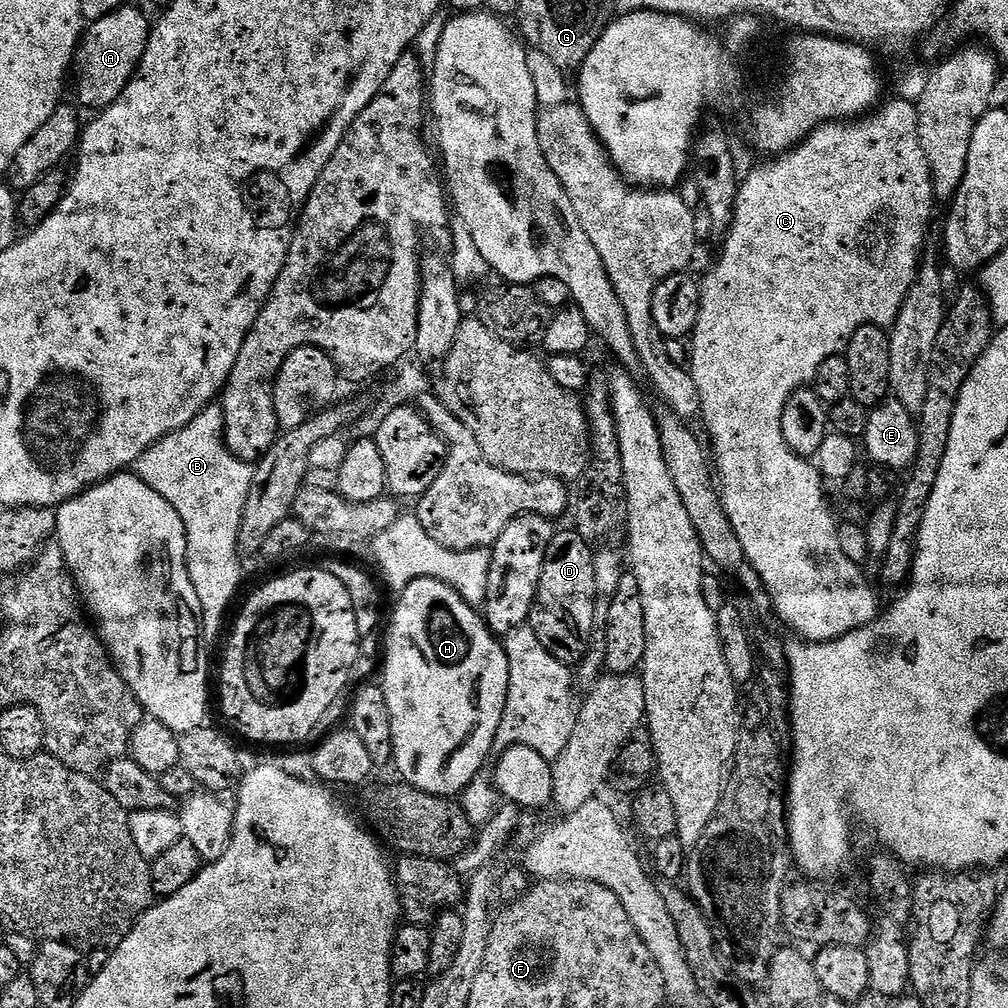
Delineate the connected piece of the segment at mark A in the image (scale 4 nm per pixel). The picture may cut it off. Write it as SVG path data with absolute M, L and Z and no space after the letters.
M131 6L114 10L85 27L74 57L76 92L80 95L81 109L106 109L119 98L122 90L126 90L144 57L149 31L150 20L144 17L143 10Z

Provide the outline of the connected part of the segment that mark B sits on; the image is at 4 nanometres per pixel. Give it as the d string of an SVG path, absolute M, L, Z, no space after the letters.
M213 402L197 416L189 422L185 428L178 429L176 432L170 433L168 436L162 437L155 444L149 446L146 451L134 463L134 471L138 478L142 478L142 482L146 482L146 486L150 486L150 490L158 490L158 494L162 494L162 498L166 498L166 502L170 502L170 506L174 506L174 510L178 510L178 518L182 518L182 526L186 526L186 554L188 555L188 573L190 574L190 582L194 582L194 590L198 594L198 602L200 603L198 612L202 617L202 636L205 641L216 640L220 636L220 623L224 620L224 611L228 608L228 603L236 596L236 591L240 588L240 559L242 553L240 551L240 527L242 526L242 514L246 510L246 498L250 494L250 482L252 481L253 465L247 460L239 460L224 442L224 410L219 403Z

